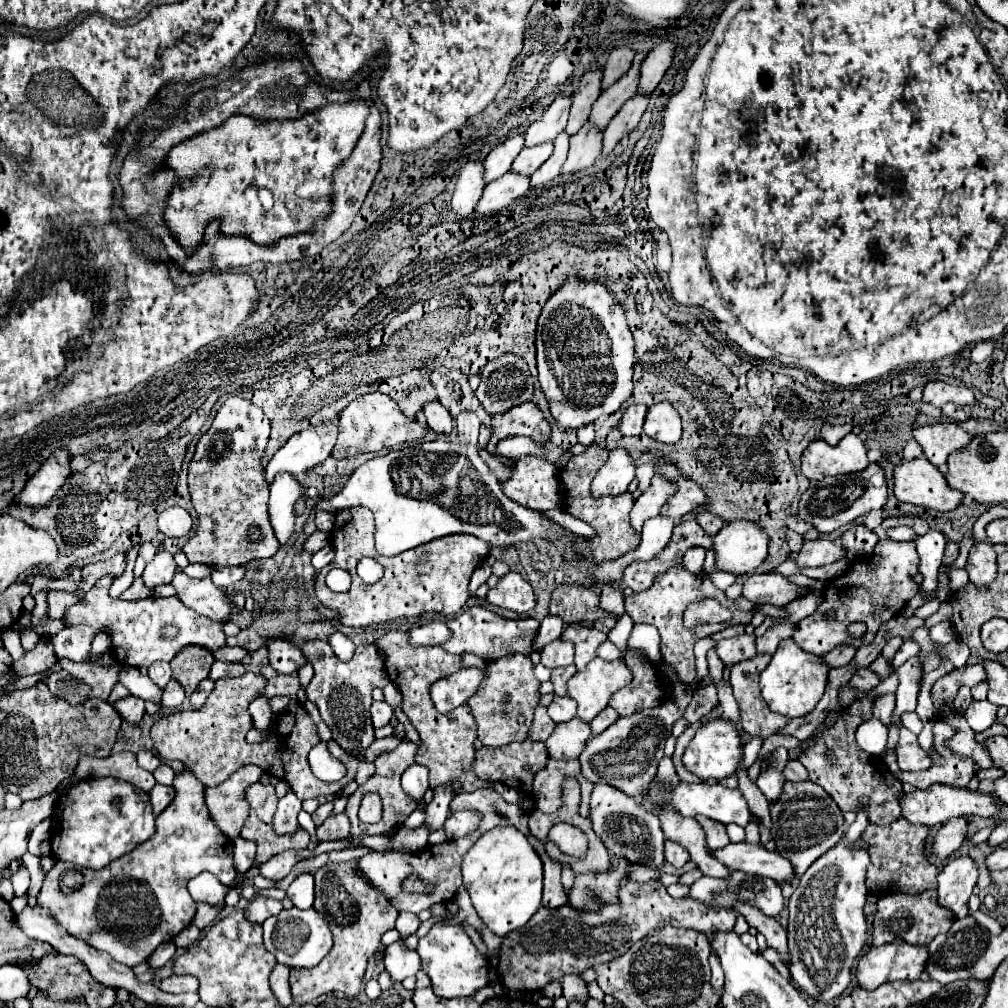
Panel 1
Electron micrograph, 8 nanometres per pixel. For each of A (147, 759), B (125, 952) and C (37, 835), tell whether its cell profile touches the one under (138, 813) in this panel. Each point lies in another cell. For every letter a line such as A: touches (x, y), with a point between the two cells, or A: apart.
A: apart
B: touches (116, 858)
C: touches (51, 829)

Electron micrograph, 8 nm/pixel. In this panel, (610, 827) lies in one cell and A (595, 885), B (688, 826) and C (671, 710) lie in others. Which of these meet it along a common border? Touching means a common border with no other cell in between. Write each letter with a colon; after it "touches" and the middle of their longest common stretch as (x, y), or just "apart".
A: touches (628, 859)
B: touches (660, 825)
C: touches (618, 789)

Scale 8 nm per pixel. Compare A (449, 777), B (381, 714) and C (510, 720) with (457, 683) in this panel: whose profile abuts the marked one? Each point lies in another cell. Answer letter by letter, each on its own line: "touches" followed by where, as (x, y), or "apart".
A: touches (447, 676)
B: apart
C: touches (480, 686)

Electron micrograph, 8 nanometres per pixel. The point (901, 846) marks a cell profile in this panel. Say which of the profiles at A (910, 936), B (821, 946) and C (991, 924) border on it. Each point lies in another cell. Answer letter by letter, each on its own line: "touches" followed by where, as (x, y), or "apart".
A: touches (901, 892)
B: touches (867, 870)
C: apart

